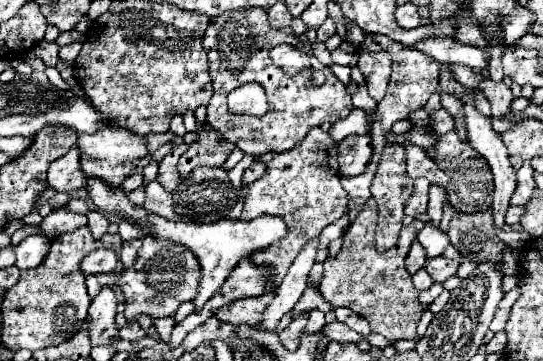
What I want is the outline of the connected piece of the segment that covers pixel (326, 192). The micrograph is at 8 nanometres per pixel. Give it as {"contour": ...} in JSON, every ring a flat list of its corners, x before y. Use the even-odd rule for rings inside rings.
{"contour":[[320,127,308,131,308,135,298,143,298,147,276,153,274,159,268,163,264,177,248,185,248,195,244,199,244,209,240,219,254,219,264,213,280,215,288,225,288,235,268,247,266,251,258,251,252,255,252,261,258,265,272,265,274,267,274,283,280,285,284,275,288,273,292,261,300,253,300,249,320,231,342,217,344,207,348,205,348,195,340,185,338,175,338,147,332,143,330,135]]}

